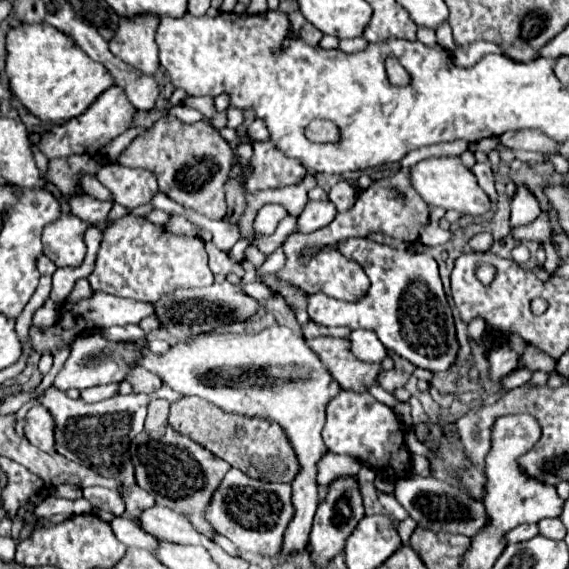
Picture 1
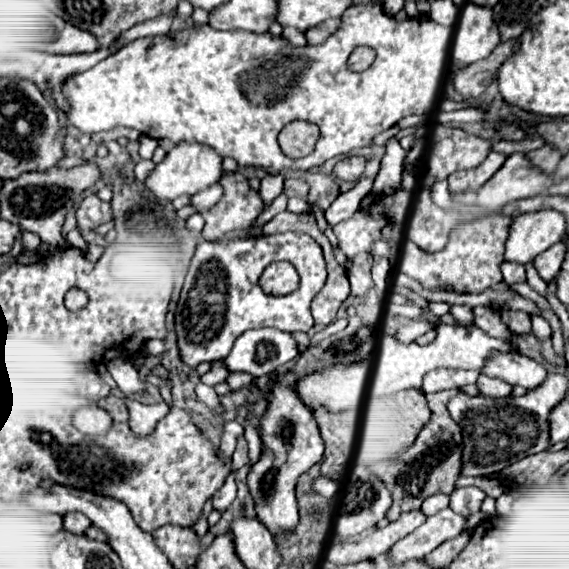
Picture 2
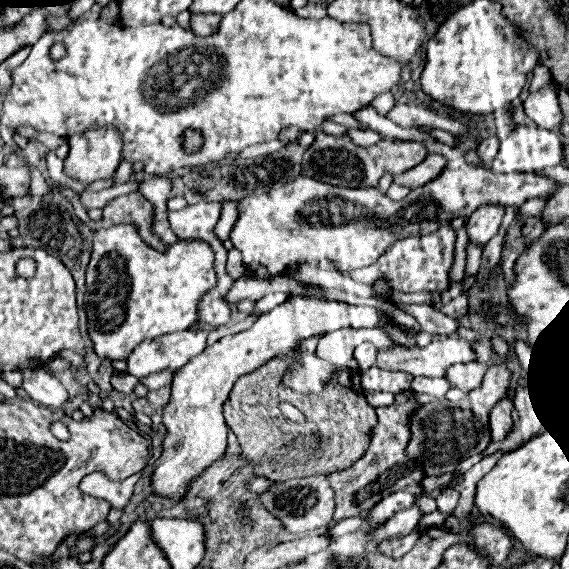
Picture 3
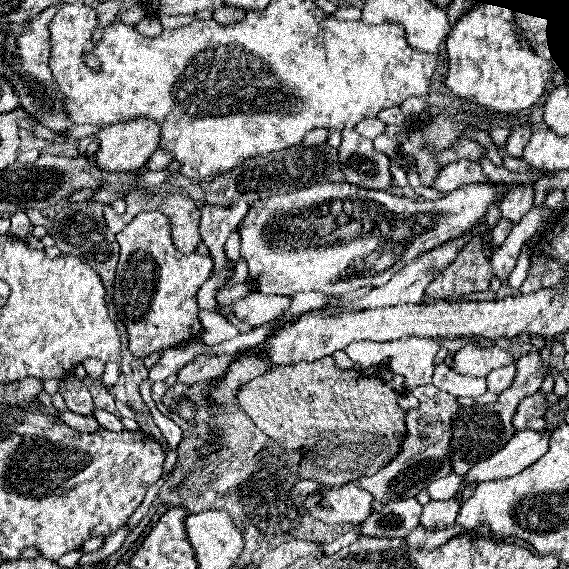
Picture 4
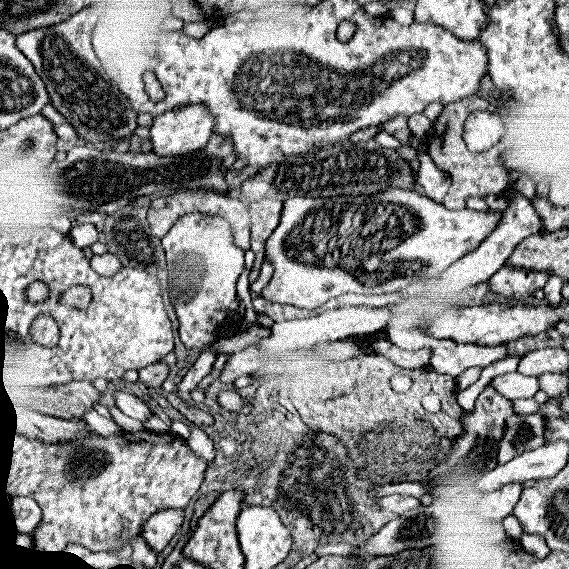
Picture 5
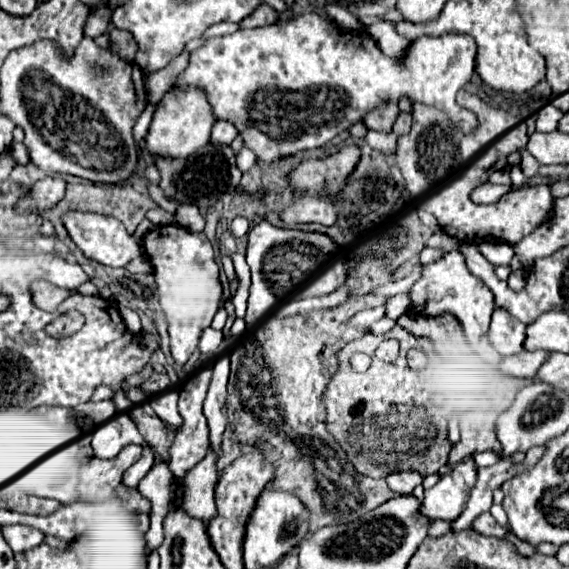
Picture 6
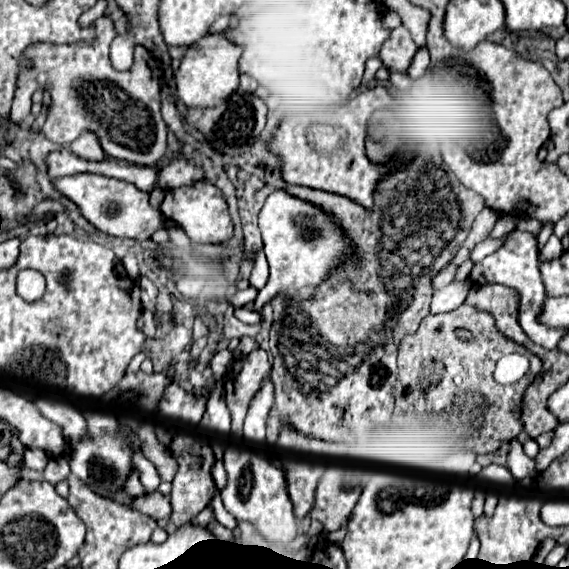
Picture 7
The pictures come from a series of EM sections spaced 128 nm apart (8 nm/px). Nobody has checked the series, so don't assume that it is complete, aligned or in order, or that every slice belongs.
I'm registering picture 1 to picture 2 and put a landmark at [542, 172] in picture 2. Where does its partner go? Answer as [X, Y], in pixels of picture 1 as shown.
[51, 171]

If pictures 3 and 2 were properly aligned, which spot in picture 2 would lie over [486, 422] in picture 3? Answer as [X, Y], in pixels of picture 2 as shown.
[554, 418]

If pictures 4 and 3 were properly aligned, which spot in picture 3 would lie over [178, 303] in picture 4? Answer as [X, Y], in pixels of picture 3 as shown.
[156, 303]

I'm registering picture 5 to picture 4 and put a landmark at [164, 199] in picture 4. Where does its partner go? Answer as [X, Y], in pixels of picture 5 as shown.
[209, 198]

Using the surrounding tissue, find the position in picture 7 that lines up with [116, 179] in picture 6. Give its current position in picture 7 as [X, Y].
[139, 147]

